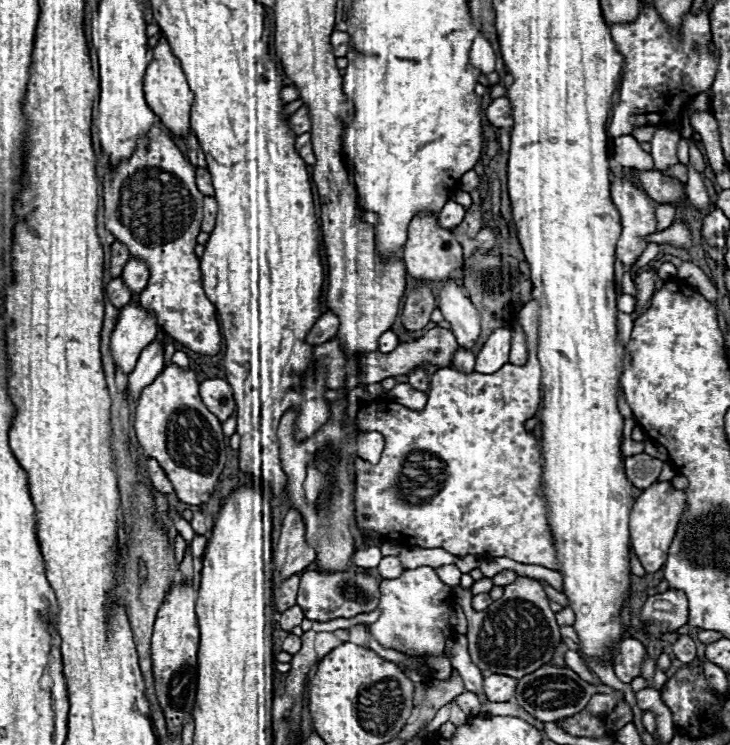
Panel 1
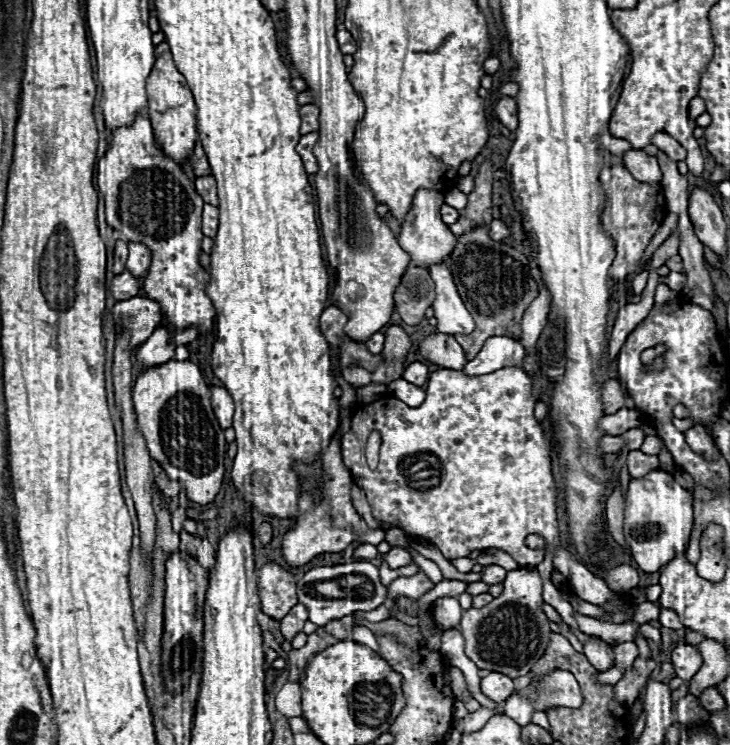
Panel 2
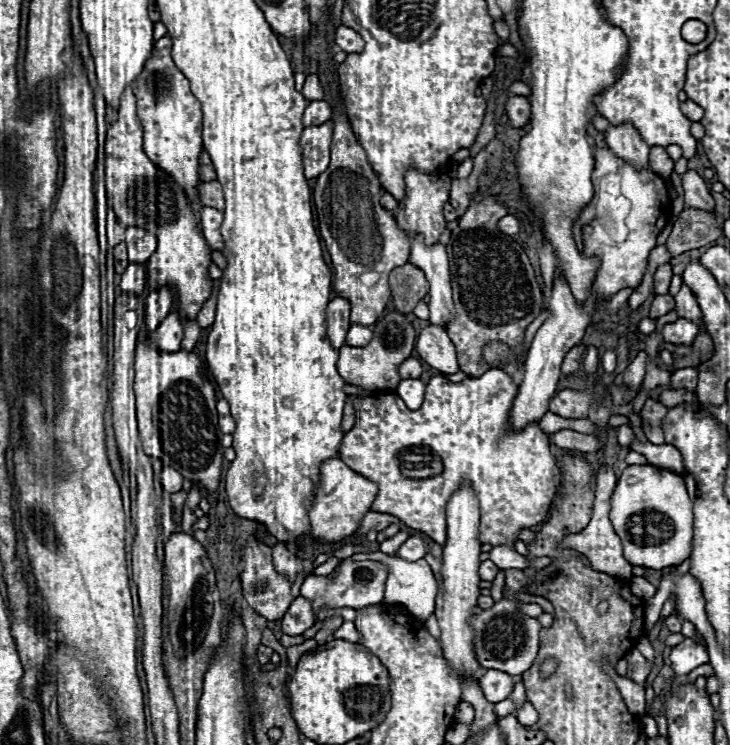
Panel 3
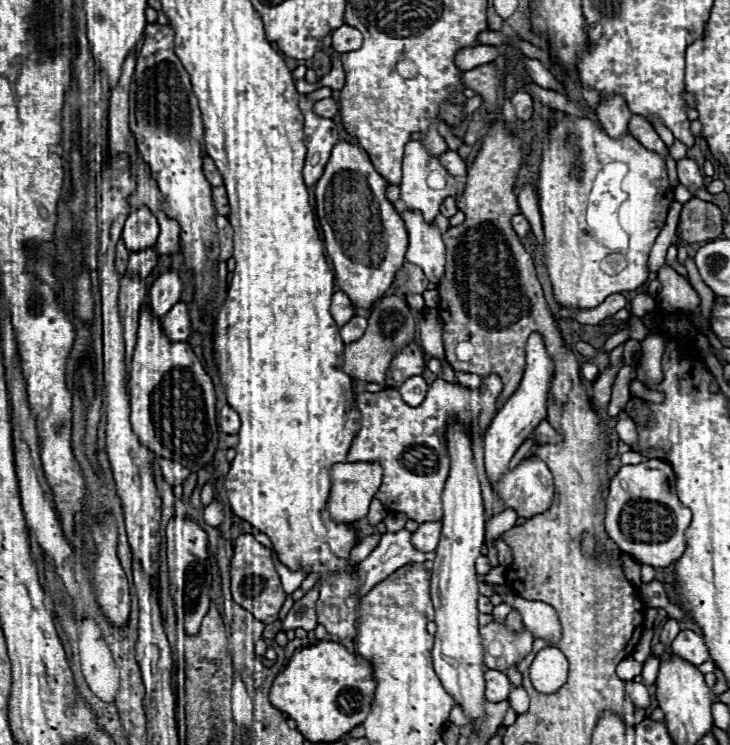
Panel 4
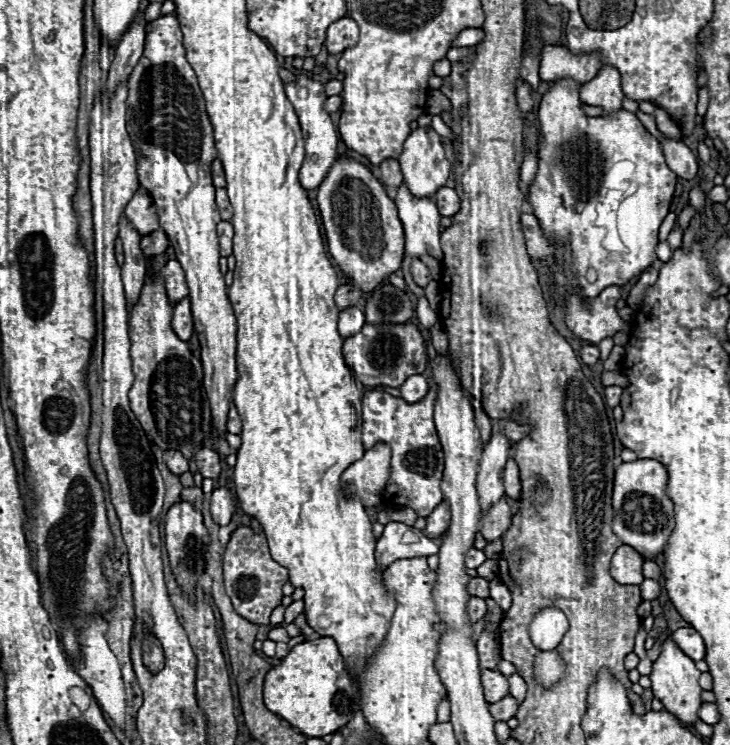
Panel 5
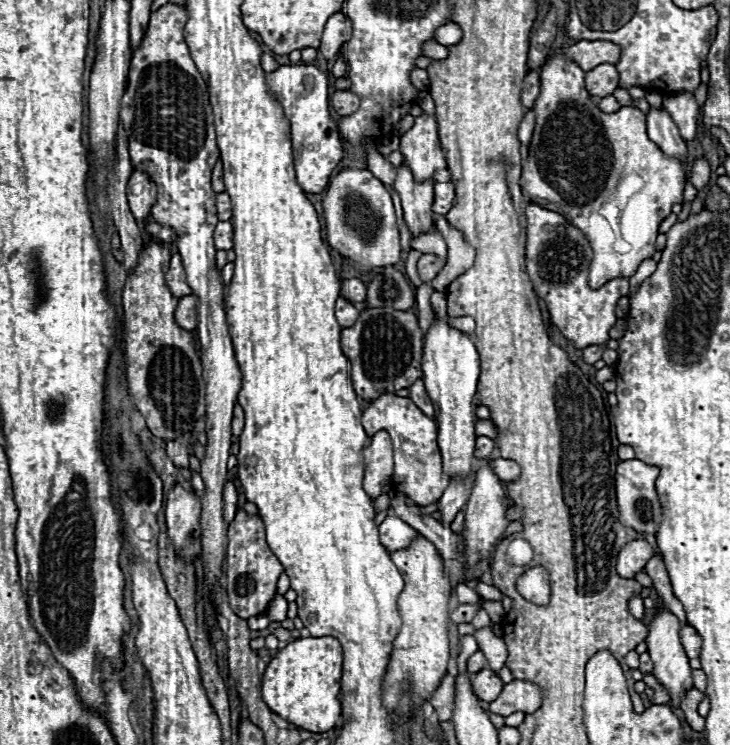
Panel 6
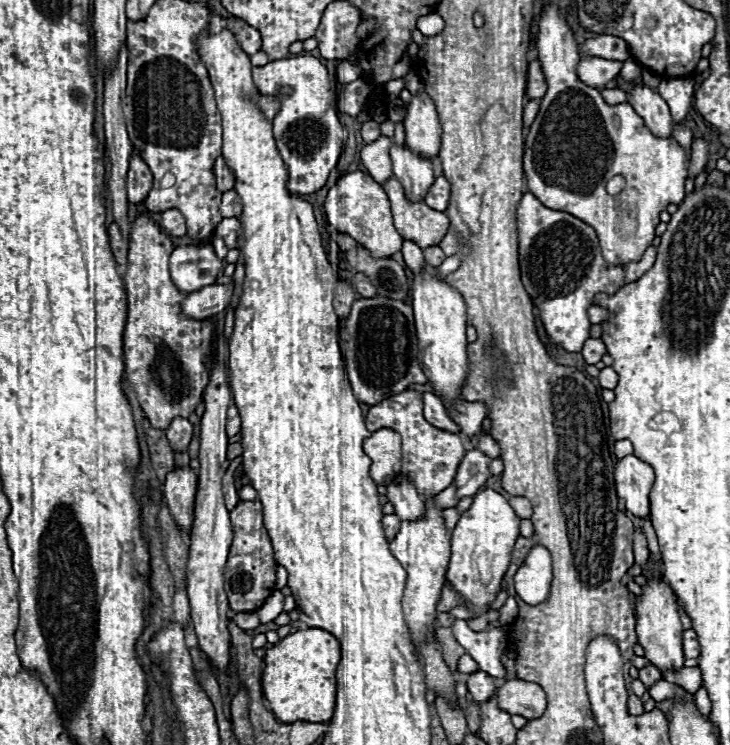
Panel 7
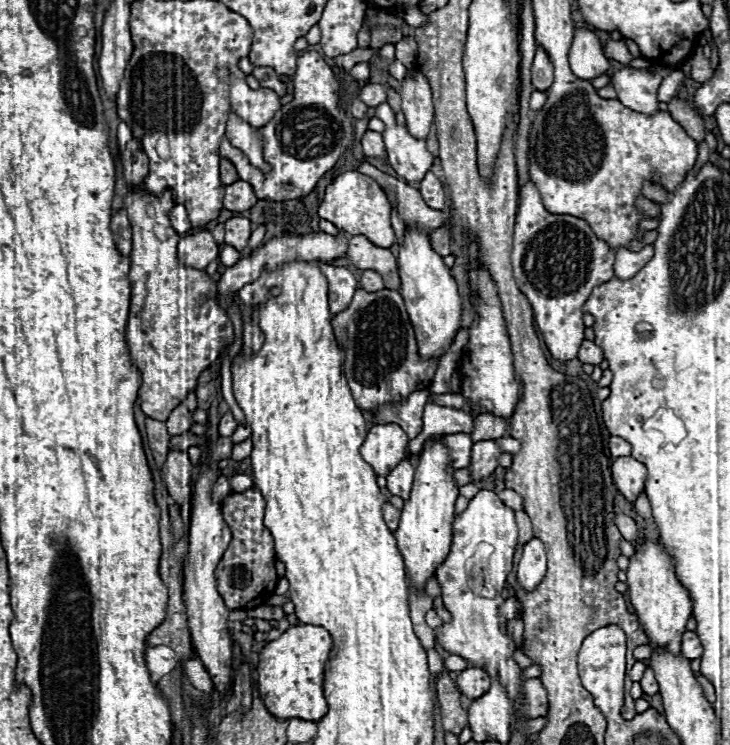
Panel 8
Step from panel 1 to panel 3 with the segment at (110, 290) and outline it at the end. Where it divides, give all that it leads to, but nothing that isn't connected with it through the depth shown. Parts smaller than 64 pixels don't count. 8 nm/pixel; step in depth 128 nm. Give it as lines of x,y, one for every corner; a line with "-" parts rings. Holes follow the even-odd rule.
130,264
130,266
126,268
126,272
122,274
120,290
126,292
126,294
140,296
140,294
144,292
144,284
146,284
146,266

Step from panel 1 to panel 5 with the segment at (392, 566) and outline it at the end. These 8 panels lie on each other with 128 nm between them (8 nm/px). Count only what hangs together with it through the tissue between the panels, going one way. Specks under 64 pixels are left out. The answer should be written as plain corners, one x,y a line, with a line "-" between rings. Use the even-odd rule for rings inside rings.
440,504
428,518
426,518
426,528
422,530
428,538
438,538
440,534
444,534
446,532
446,528
448,528
448,524
450,524
450,512
448,512
448,504

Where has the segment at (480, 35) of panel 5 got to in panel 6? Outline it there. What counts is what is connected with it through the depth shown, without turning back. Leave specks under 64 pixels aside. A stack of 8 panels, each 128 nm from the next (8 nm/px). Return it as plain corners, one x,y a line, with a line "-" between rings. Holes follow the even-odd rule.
448,22
448,24
444,24
444,26
440,26
436,30
436,40
440,44
444,44
444,46
454,46
454,44
458,44
462,40
462,30
460,30
458,24

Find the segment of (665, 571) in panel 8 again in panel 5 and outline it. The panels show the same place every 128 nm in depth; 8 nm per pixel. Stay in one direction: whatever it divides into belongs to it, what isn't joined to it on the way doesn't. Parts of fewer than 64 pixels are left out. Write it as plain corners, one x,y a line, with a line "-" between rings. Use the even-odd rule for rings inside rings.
672,638
664,640
662,644
662,652
660,658
654,662
652,672
650,672
650,680
652,680
652,690
654,696
664,704
666,712
670,712
676,720
680,720
682,726
692,728
700,716
698,710
702,708
702,688
698,686
698,678
700,678
700,670
694,666
694,662
684,656
684,652
680,652
680,648
676,648
676,644
672,642

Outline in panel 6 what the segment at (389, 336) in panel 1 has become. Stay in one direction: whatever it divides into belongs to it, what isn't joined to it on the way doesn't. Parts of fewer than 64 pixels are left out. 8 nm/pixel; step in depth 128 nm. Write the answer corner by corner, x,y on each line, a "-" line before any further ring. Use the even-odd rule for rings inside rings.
338,298
338,302
336,302
336,320
340,322
342,328
354,326
356,320
358,320
358,314
360,312
356,310
356,306
352,302
348,302
344,298

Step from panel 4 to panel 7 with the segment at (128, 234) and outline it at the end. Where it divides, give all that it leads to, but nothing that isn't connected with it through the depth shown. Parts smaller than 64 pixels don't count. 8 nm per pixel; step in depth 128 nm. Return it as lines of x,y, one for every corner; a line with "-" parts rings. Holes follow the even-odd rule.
132,154
130,160
130,170
126,176
126,186
128,186
128,202
130,204
140,204
146,200
148,192
152,190
152,172
148,166
140,160
140,156

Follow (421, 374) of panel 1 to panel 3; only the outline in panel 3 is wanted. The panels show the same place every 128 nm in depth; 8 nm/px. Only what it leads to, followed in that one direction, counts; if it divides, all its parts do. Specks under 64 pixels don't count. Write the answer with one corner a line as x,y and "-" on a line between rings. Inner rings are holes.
406,358
400,364
400,376
402,378
420,378
422,374
422,364
418,358

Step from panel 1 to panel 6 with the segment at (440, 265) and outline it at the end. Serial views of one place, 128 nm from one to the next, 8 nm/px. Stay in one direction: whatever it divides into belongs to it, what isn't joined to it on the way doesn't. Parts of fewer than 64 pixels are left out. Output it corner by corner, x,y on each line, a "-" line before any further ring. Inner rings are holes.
428,114
416,118
414,126
400,138
400,152
416,182
432,180
436,170
446,168
438,140
438,124

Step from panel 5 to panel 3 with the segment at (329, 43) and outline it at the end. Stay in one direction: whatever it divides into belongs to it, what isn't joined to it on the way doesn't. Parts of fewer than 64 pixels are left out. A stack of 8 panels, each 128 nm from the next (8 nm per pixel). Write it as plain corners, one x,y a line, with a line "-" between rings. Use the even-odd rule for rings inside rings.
340,26
336,30
336,40
334,40
344,52
354,54
354,52
362,52
364,50
364,40
360,38
360,34
356,34
352,28
348,26

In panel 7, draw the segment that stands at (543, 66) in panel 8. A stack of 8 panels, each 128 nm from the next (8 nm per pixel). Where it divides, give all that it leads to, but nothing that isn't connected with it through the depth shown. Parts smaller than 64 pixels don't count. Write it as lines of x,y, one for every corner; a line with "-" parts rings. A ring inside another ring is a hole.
538,60
530,62
526,94
528,94
528,100
536,100
536,98
542,98
546,94
546,80
544,80
544,74
542,74

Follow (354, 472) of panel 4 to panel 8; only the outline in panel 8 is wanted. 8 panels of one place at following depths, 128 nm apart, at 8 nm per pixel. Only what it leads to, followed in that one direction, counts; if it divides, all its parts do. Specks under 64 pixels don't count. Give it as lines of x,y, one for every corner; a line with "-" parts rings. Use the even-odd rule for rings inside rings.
378,424
368,430
360,454
378,476
388,476
406,458
406,446
408,436
400,426

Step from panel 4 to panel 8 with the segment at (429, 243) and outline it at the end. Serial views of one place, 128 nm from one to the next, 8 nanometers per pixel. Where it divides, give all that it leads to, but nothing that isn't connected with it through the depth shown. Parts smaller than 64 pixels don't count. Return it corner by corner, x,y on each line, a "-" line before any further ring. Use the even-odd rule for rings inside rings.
386,102
376,106
376,116
386,124
382,136
384,136
390,166
406,182
420,182
434,162
432,154
426,148
426,142
416,140
406,130
406,126
398,126
394,120
394,112

